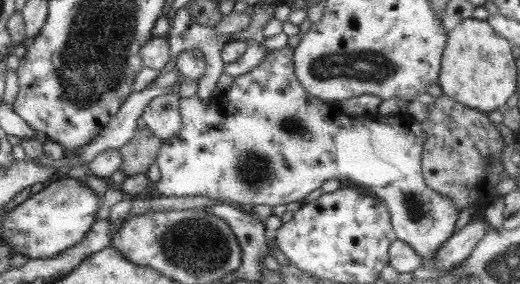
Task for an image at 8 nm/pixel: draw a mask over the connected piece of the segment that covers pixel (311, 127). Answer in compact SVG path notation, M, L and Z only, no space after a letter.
M290 46L269 50L257 67L235 78L225 95L207 102L196 94L183 98L181 102L185 127L179 137L164 142L158 158L162 176L157 186L163 196L202 196L239 207L270 205L274 208L299 202L299 199L321 188L327 180L343 179L359 183L359 190L386 205L396 237L415 249L423 258L425 267L431 267L431 260L437 257L437 248L455 233L458 213L453 203L424 183L422 146L425 131L420 123L408 117L359 120L341 112L337 104L327 104L325 100L311 95L295 73L294 49Z

